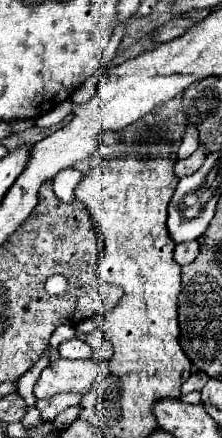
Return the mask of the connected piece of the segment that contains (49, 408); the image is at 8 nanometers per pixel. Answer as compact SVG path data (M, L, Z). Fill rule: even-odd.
M57 394L53 398L45 398L45 400L37 400L35 406L41 412L41 420L43 422L51 422L55 420L63 410L67 410L69 406L77 406L81 402L79 394Z

